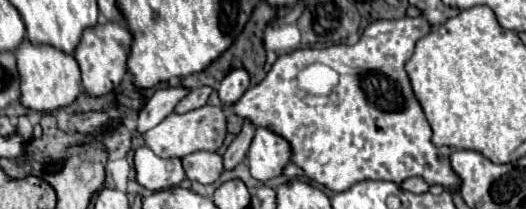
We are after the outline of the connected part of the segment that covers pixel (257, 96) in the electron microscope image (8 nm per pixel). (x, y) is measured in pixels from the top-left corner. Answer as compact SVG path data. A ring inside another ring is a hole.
M404 17L394 21L374 21L370 23L356 45L332 45L326 49L296 49L292 53L280 55L272 65L270 73L262 83L250 87L238 103L224 107L244 119L250 119L256 127L266 127L276 135L282 135L292 147L292 161L304 169L304 173L332 189L334 193L350 189L354 183L374 179L374 181L392 181L402 183L408 177L422 177L428 185L458 187L460 179L450 167L450 149L436 147L432 143L432 129L424 117L424 111L412 91L412 83L404 69L406 61L414 53L418 39L430 33L430 23L424 17ZM312 63L330 65L338 71L340 81L332 95L312 97L302 93L296 87L296 73Z

